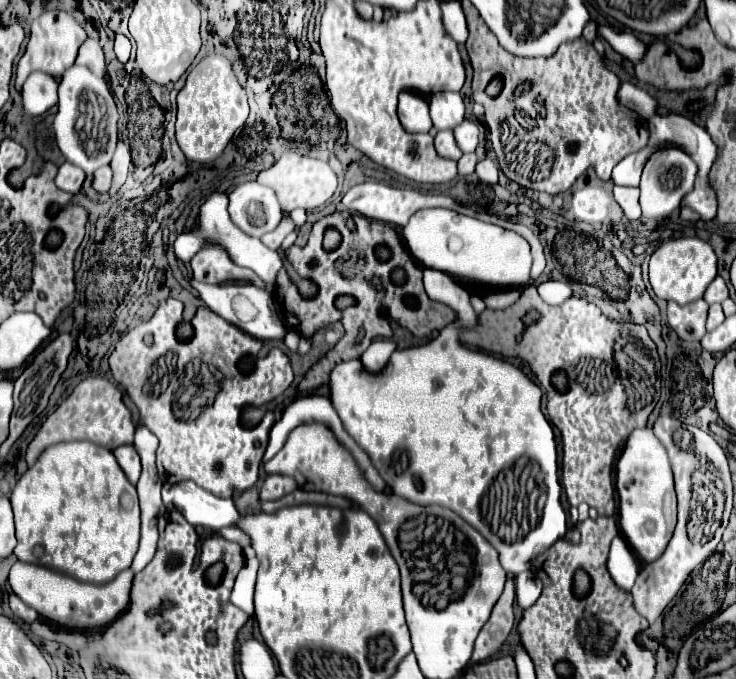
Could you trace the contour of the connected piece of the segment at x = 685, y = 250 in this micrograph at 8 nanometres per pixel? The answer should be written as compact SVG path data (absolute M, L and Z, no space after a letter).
M676 238L676 240L668 240L664 244L660 244L654 254L650 256L650 284L652 290L658 298L662 300L674 300L678 304L690 304L698 298L702 298L702 294L706 292L708 284L716 278L716 254L712 250L712 246L700 238Z

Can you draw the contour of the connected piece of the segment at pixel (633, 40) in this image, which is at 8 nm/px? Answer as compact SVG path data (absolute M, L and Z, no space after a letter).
M598 24L598 34L628 62L638 64L646 54L646 44L640 42L631 31L617 32L612 27Z

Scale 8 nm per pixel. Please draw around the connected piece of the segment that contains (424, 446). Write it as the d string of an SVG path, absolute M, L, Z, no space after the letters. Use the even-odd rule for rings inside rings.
M424 270L424 286L432 300L450 304L458 312L458 322L446 326L438 338L433 338L416 348L396 350L390 356L388 366L378 374L362 372L358 360L342 362L330 372L330 400L344 422L346 432L356 440L356 444L370 456L372 464L378 468L380 476L386 480L386 486L392 494L402 496L418 506L444 506L464 518L474 526L500 554L502 568L510 574L520 574L530 570L532 560L556 544L558 538L564 538L568 530L568 518L560 504L562 486L558 480L558 450L554 430L542 414L540 388L528 380L522 370L508 364L507 361L489 353L476 352L458 342L458 328L476 326L476 312L472 310L468 298L470 292L460 286L454 278ZM518 458L536 460L544 480L546 480L546 504L542 506L542 516L538 524L522 538L512 544L502 542L480 516L480 500L486 494L486 488L496 480L498 472L510 468Z

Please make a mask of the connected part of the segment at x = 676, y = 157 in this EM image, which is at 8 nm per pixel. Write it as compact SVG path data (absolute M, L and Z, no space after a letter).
M660 148L656 150L642 172L642 180L640 180L640 206L642 206L642 214L646 218L666 218L672 212L676 212L684 200L684 196L688 192L692 192L694 188L694 180L696 180L696 172L698 166L694 164L694 160L682 152L682 148Z

